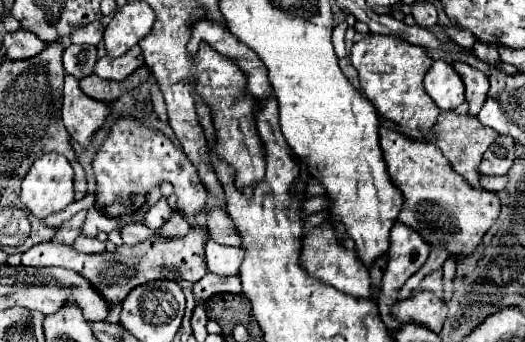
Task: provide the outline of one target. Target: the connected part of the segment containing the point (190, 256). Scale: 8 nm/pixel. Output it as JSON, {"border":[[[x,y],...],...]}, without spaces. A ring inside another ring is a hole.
{"border":[[[199,223],[191,225],[189,233],[181,239],[167,239],[153,235],[133,247],[121,245],[113,253],[105,251],[101,255],[85,255],[77,253],[73,245],[63,245],[57,241],[47,241],[47,243],[37,243],[25,253],[21,253],[21,265],[25,267],[49,267],[49,265],[59,265],[67,267],[79,275],[83,275],[93,289],[101,293],[101,297],[111,305],[111,309],[119,303],[123,303],[123,297],[139,285],[145,285],[147,281],[157,281],[157,279],[169,279],[169,281],[199,281],[207,273],[207,261],[205,261],[205,243],[209,241],[209,233],[205,227]]]}

